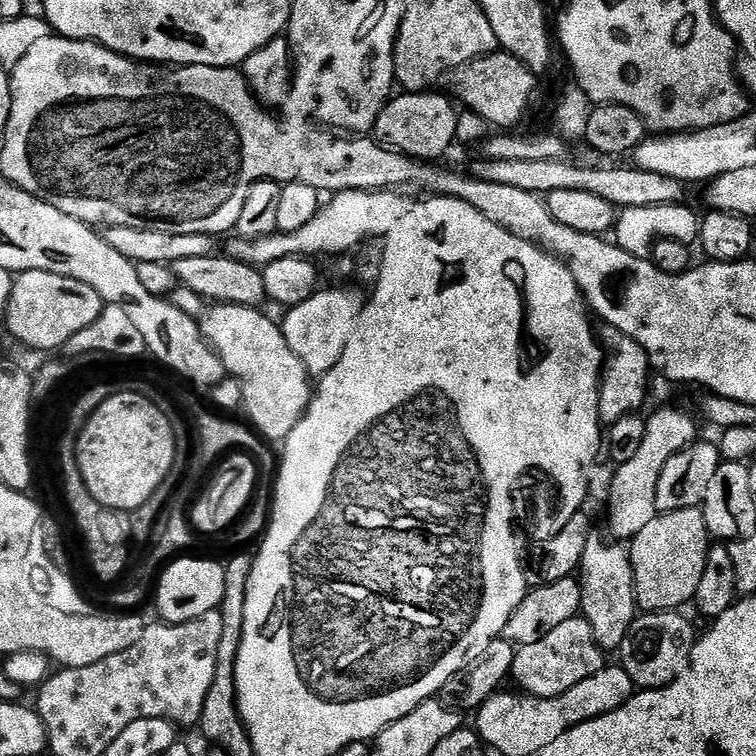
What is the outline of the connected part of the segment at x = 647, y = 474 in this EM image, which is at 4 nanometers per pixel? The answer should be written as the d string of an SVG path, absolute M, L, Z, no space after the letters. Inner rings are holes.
M660 408L653 416L647 417L646 438L642 442L642 447L630 458L630 462L622 462L615 469L612 476L612 485L608 488L608 528L611 539L616 542L630 542L638 534L642 534L642 529L649 522L654 522L658 515L656 510L656 499L658 498L658 478L662 478L662 470L674 454L678 454L684 448L697 443L696 420L684 408Z

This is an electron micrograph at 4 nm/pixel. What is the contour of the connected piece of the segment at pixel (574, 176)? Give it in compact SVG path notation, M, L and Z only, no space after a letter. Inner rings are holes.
M477 159L477 164L470 168L471 175L482 182L499 182L501 186L518 186L518 190L526 190L537 194L547 194L558 190L582 190L586 194L594 194L594 198L602 198L610 202L616 209L630 206L666 206L667 204L685 203L686 186L680 180L666 178L666 174L654 174L651 170L642 170L635 166L629 168L578 168L564 160L543 160L542 162L502 162L501 160Z

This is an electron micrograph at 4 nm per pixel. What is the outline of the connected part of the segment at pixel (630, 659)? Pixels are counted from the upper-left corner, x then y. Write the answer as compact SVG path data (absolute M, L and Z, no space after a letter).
M679 611L645 612L637 615L630 626L626 638L622 638L618 649L618 664L640 690L664 688L673 684L688 669L692 661L692 651L698 639L698 632Z

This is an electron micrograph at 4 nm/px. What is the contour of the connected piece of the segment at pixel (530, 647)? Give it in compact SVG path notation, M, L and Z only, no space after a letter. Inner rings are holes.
M577 618L570 622L562 622L555 630L550 630L546 638L538 638L538 642L519 645L511 668L511 679L516 679L515 687L521 693L528 693L542 699L550 699L564 694L578 682L593 677L606 665L606 652L600 648L594 638L594 630L590 630L588 621Z

